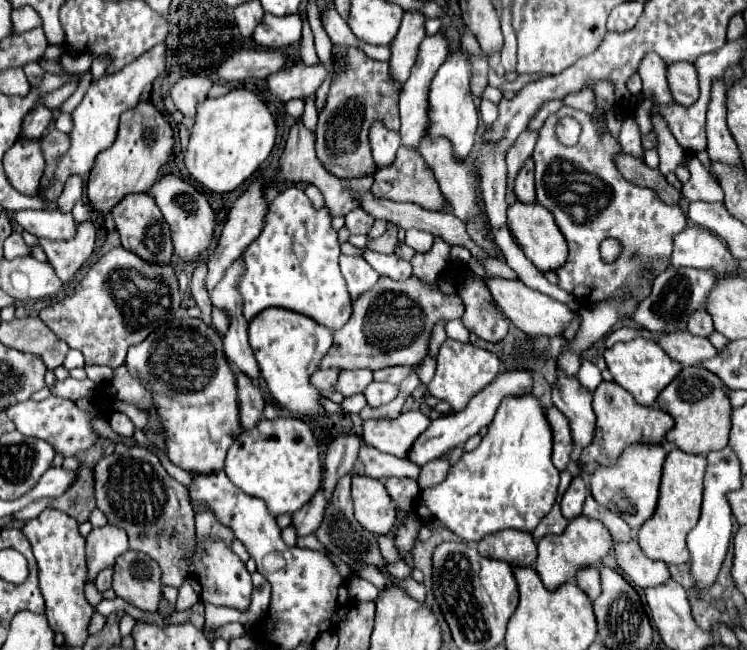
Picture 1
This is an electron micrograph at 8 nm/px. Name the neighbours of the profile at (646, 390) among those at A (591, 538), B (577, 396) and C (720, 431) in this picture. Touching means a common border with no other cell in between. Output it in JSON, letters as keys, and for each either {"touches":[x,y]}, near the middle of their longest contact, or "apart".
{"A":"apart","B":"apart","C":{"touches":[666,385]}}

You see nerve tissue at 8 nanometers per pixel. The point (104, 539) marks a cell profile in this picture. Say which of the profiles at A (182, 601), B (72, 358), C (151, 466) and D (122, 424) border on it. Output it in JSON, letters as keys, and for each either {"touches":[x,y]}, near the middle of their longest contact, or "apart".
{"A":"apart","B":"apart","C":{"touches":[122,530]},"D":"apart"}

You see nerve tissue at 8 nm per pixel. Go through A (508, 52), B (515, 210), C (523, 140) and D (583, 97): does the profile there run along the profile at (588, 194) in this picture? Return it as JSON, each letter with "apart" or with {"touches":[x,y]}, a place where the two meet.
{"A":"apart","B":{"touches":[559,231]},"C":{"touches":[536,142]},"D":{"touches":[578,109]}}

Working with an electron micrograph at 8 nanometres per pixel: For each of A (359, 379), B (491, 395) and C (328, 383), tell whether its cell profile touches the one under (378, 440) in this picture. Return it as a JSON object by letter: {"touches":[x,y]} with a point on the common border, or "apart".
{"A":"apart","B":{"touches":[417,438]},"C":"apart"}

